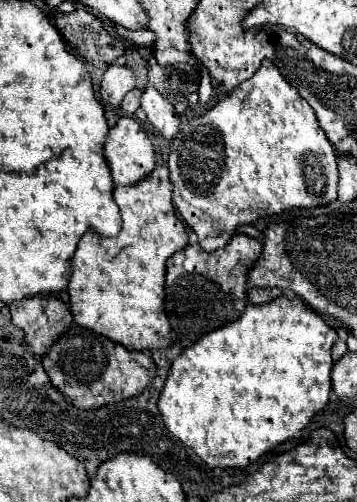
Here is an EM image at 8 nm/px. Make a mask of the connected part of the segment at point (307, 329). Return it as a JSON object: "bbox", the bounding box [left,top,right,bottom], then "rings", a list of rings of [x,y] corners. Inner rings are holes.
{"bbox":[158,297,338,467],"rings":[[[278,297],[266,305],[248,305],[246,311],[242,313],[242,317],[222,329],[216,329],[208,335],[204,335],[204,339],[196,341],[190,349],[186,349],[170,367],[168,371],[168,379],[164,385],[164,391],[160,393],[158,399],[158,407],[160,407],[160,415],[168,427],[168,431],[180,439],[184,445],[192,447],[196,455],[208,465],[208,467],[246,467],[250,463],[254,463],[258,457],[262,457],[266,451],[270,451],[272,447],[288,441],[288,439],[298,439],[302,429],[312,421],[312,417],[326,407],[328,397],[330,397],[330,389],[332,389],[332,379],[330,379],[330,371],[332,371],[332,345],[338,341],[338,333],[336,329],[332,329],[318,313],[314,313],[300,297]]]}

